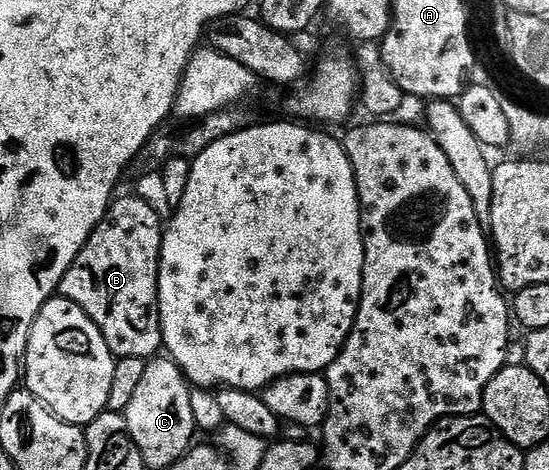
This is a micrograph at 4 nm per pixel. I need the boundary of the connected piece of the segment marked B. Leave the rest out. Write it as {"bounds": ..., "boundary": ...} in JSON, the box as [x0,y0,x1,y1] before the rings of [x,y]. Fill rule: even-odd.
{"bounds":[58,195,165,359],"boundary":[[[138,195],[121,197],[112,200],[107,214],[93,235],[89,235],[69,271],[65,271],[58,292],[87,312],[116,358],[150,359],[163,349],[159,322],[159,256],[165,225],[161,214]]]}

